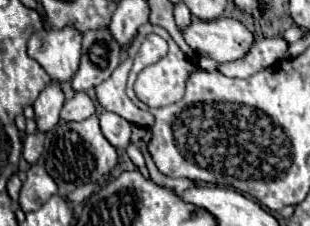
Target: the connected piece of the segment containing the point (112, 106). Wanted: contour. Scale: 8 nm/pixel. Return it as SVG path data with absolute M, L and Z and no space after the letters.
M151 24L141 26L141 28L139 28L139 34L137 34L139 38L135 38L135 40L131 42L131 46L129 46L129 56L127 56L127 60L123 60L123 62L117 66L117 70L115 70L105 82L101 82L101 84L95 88L95 90L97 90L97 102L99 102L105 110L115 112L115 114L119 114L121 118L125 118L127 122L137 124L137 126L147 128L147 130L153 126L153 116L151 116L149 112L139 110L139 108L129 100L129 96L125 94L125 82L127 82L127 74L129 74L129 70L131 70L131 66L133 66L133 58L135 58L137 50L139 50L139 46L141 46L141 42L143 42L143 36L147 36L149 32L157 32L159 36L169 38L167 30L163 30L163 28L159 28L159 26L151 26Z

